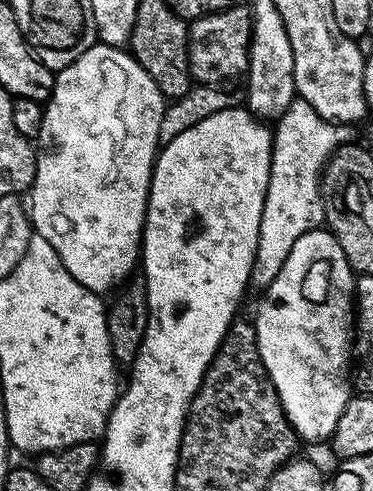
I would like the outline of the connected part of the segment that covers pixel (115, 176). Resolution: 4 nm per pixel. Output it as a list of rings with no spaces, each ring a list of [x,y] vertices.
[[[96,42],[89,50],[85,50],[85,54],[81,54],[81,58],[77,58],[77,62],[58,69],[55,89],[51,91],[51,99],[46,101],[43,109],[43,125],[37,141],[35,157],[35,180],[29,189],[29,197],[31,196],[29,215],[34,235],[45,238],[49,246],[57,250],[65,270],[69,270],[69,274],[73,274],[73,278],[77,278],[77,282],[81,282],[81,286],[85,286],[90,292],[104,294],[103,292],[109,291],[110,288],[118,289],[128,279],[126,276],[134,268],[136,271],[140,263],[143,227],[147,221],[147,199],[151,193],[151,175],[155,169],[155,158],[159,155],[161,147],[159,131],[164,107],[165,97],[162,90],[157,86],[157,82],[153,82],[153,78],[149,78],[146,70],[135,61],[130,51]]]

